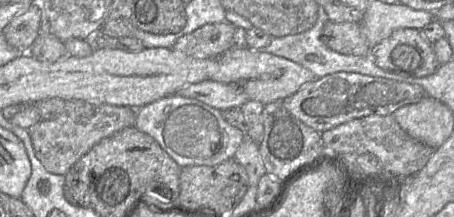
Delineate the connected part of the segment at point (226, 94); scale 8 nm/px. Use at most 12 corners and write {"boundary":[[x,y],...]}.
{"boundary":[[213,80],[186,85],[175,94],[221,111],[242,107],[248,95]]}

